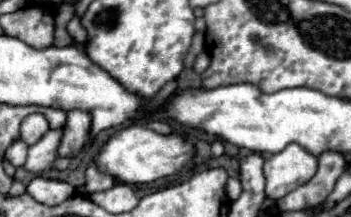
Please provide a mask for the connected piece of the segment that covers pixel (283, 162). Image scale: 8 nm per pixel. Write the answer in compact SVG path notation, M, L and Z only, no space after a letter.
M292 143L284 151L272 155L264 163L266 175L266 195L270 199L280 199L286 193L294 191L304 183L304 177L312 177L316 173L316 159L304 147Z

